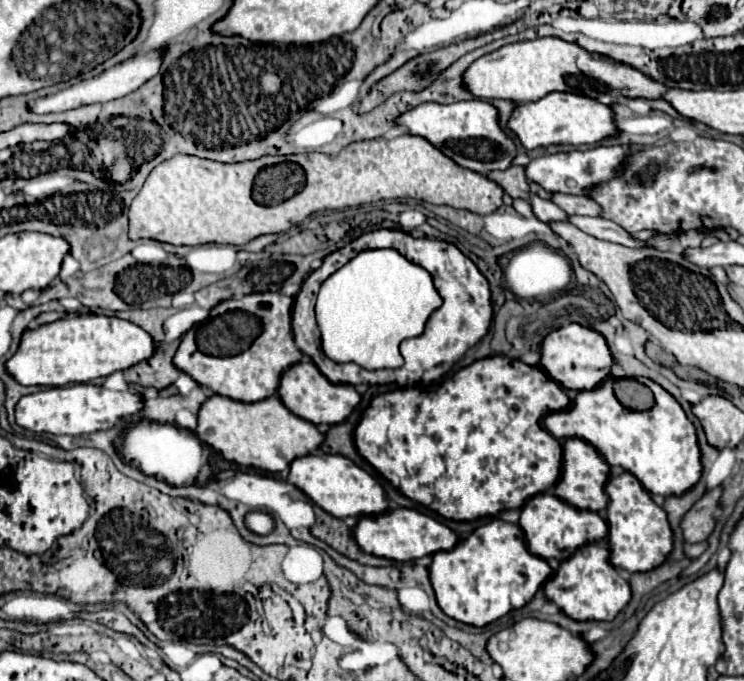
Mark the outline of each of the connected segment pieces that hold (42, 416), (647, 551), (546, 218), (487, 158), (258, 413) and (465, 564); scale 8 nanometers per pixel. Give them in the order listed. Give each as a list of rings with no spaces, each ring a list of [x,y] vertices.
[[[73,384],[63,388],[47,388],[37,394],[23,396],[15,408],[15,418],[19,426],[31,432],[80,436],[93,434],[99,430],[109,430],[119,420],[141,414],[143,408],[145,408],[145,400],[137,392],[131,392],[131,390],[115,392],[95,384]]]
[[[629,472],[611,476],[611,480],[607,482],[607,494],[611,564],[615,568],[625,568],[629,572],[649,572],[661,566],[673,550],[673,530],[669,526],[665,510],[653,502],[651,494]]]
[[[533,196],[531,206],[533,206],[535,216],[543,222],[565,222],[565,220],[569,220],[569,214],[565,210],[561,210],[557,204],[553,204],[551,200],[543,200],[539,196]]]
[[[473,98],[467,102],[453,104],[425,102],[399,116],[399,124],[407,126],[411,134],[427,138],[459,166],[475,172],[487,174],[493,170],[507,170],[517,158],[515,138],[507,134],[507,130],[499,124],[499,110],[487,100]]]
[[[215,394],[207,398],[199,410],[199,424],[195,434],[211,448],[221,452],[223,458],[271,474],[289,470],[295,458],[303,458],[317,452],[325,440],[325,434],[319,432],[317,426],[297,418],[291,410],[285,408],[279,396],[269,396],[261,402],[245,404]]]
[[[493,520],[477,528],[449,552],[435,552],[429,572],[441,610],[471,626],[485,626],[527,606],[553,576],[553,568],[545,560],[529,554],[525,532],[505,520]]]

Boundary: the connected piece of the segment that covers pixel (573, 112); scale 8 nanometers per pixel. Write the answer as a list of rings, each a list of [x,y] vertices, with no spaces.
[[[553,92],[537,102],[515,106],[513,116],[509,120],[509,128],[527,150],[551,144],[595,144],[607,136],[617,134],[613,124],[613,112],[609,106],[567,92]]]

